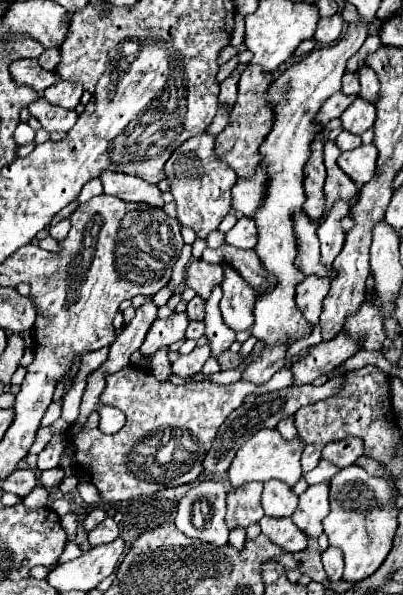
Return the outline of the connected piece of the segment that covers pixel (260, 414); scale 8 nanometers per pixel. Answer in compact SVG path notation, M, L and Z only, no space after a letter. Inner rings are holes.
M337 375L333 379L329 379L325 385L321 387L313 387L313 385L299 385L299 387L287 387L287 389L279 389L279 391L273 391L273 393L265 393L265 395L259 395L253 403L243 403L239 409L235 409L227 419L225 423L221 425L221 431L217 435L217 441L213 443L213 449L209 451L207 459L203 461L203 477L221 477L223 473L227 473L237 449L249 439L253 437L253 433L257 433L259 429L267 427L267 429L273 429L277 425L277 421L281 421L283 417L289 417L289 415L295 415L295 411L303 405L309 405L313 401L321 401L321 399L327 399L331 397L333 393L337 393L337 389L341 389L341 377L343 375Z

